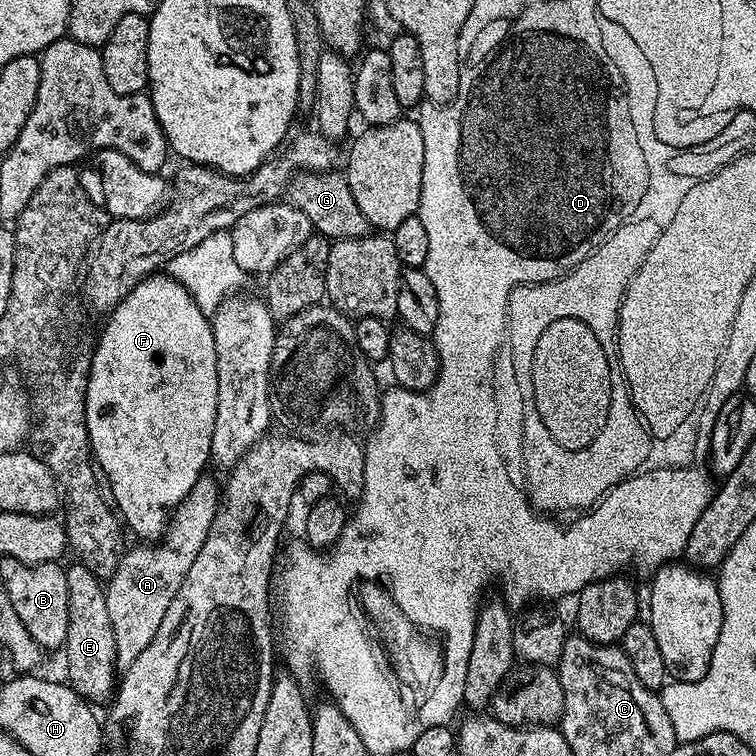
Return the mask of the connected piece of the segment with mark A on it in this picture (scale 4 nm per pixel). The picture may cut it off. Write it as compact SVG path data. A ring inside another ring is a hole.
M208 474L201 475L198 482L182 498L177 508L172 509L168 517L168 527L165 528L162 539L151 546L129 547L123 553L114 570L114 574L106 580L106 610L110 610L110 626L114 628L114 646L116 647L116 666L123 670L132 665L134 658L150 646L154 634L158 634L158 626L162 624L162 617L166 614L170 602L174 602L174 594L178 594L178 586L186 578L190 566L194 566L194 558L198 558L198 550L202 550L202 542L206 542L206 534L210 534L210 526L216 517L218 507L218 484L208 477Z

